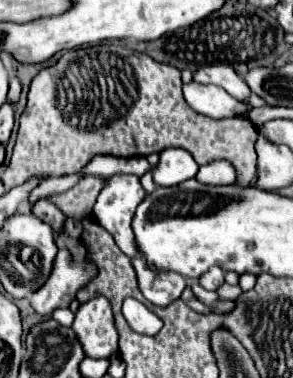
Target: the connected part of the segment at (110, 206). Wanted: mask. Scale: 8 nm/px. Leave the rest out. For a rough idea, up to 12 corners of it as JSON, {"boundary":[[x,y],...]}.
{"boundary":[[134,174],[110,176],[94,204],[120,250],[140,256],[132,232],[146,198]]}

